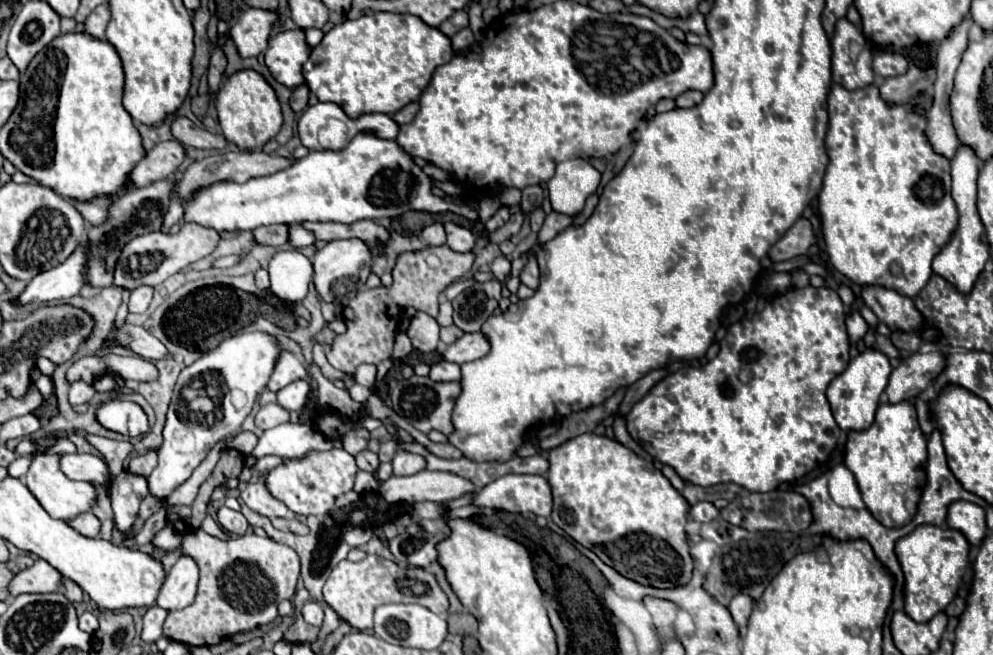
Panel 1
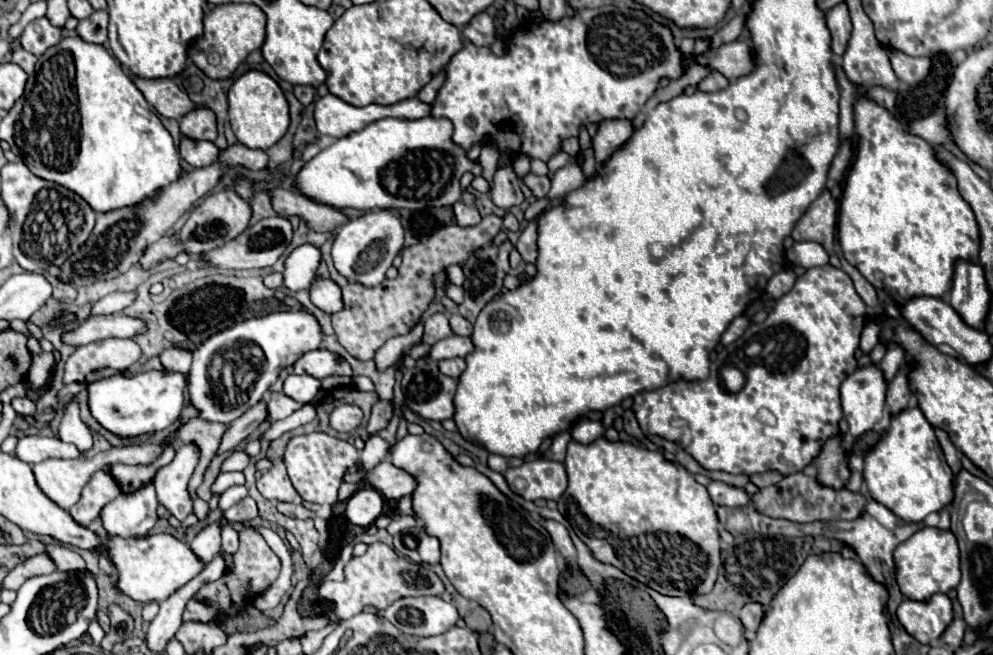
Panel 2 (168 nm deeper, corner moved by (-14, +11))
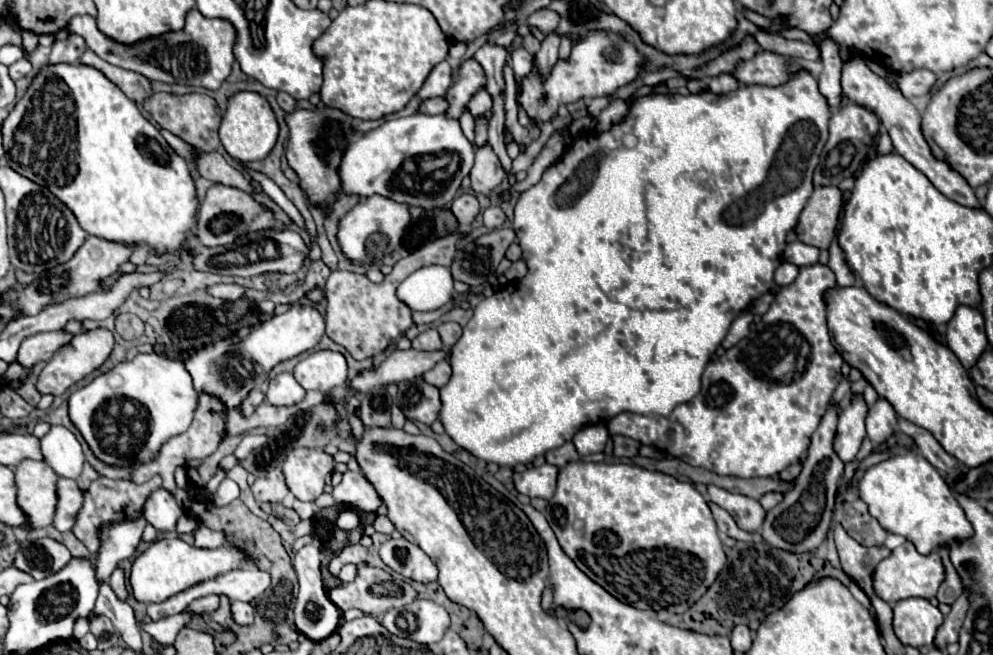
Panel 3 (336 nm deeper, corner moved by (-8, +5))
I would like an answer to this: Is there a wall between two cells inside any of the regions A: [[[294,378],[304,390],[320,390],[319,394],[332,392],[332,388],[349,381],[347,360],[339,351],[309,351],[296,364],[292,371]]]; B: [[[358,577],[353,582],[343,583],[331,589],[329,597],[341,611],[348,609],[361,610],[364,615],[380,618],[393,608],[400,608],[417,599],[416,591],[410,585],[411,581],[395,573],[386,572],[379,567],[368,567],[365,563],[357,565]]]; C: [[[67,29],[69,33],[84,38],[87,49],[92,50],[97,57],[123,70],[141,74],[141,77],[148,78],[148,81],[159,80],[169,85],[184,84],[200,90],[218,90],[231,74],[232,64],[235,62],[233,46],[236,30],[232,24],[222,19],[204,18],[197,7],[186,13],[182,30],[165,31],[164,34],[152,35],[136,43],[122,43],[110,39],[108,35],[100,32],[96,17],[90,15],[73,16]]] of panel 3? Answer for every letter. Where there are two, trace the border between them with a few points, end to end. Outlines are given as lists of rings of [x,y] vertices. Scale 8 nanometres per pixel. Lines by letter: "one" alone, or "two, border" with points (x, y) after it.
A: one
B: one
C: one

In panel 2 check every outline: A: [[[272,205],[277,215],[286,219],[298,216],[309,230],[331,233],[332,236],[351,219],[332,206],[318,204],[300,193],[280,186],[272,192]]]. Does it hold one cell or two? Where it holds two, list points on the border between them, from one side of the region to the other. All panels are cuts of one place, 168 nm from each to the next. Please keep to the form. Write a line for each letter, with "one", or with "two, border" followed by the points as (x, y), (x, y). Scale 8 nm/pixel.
A: one

